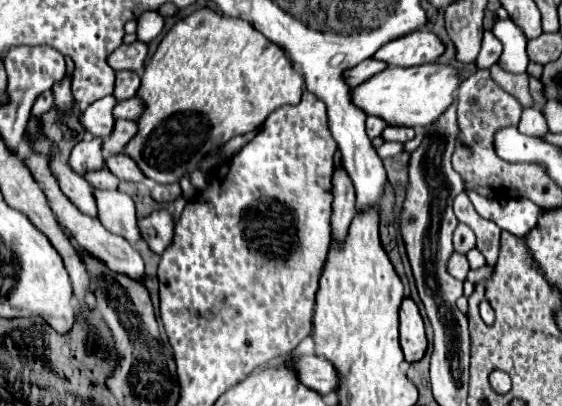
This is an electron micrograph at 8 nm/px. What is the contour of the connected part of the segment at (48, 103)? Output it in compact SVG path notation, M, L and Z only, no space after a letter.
M52 93L38 95L38 99L34 101L34 107L32 107L32 115L42 117L44 113L47 113L52 109L53 102L54 100Z

